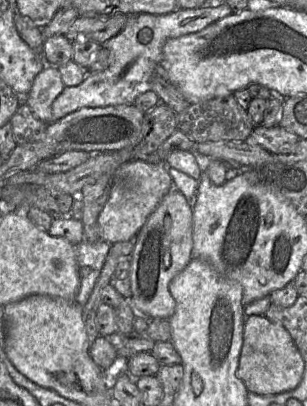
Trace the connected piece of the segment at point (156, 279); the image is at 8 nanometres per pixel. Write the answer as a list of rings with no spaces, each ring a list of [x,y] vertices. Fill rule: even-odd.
[[[172,187],[136,236],[136,244],[130,255],[131,298],[133,309],[148,319],[170,318],[176,303],[169,291],[169,283],[192,259],[193,208],[185,196]]]

